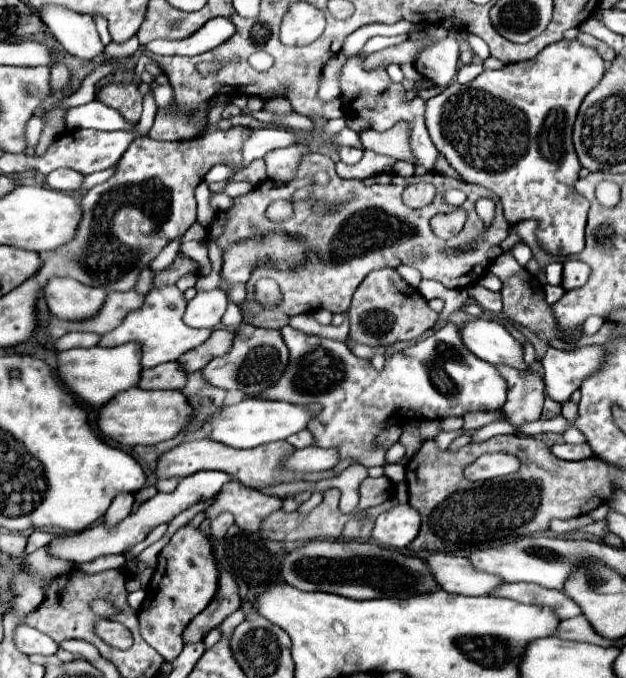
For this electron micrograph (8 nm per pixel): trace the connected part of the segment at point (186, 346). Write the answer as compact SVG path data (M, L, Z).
M163 285L163 287L155 287L147 297L145 303L139 311L127 315L125 323L111 331L105 333L101 337L103 347L115 347L115 345L123 345L129 341L137 341L143 343L143 369L155 367L159 363L167 363L167 361L177 361L183 353L191 351L193 347L205 343L209 339L209 335L213 333L213 329L193 329L187 327L183 323L183 313L185 313L185 297L183 293L177 289L177 285Z

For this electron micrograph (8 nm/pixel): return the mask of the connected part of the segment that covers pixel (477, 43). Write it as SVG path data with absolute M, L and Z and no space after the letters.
M471 35L471 37L469 37L469 45L471 45L471 49L473 49L473 53L475 53L477 57L481 57L481 59L487 59L487 57L489 57L489 47L487 47L487 43L485 43L483 39Z

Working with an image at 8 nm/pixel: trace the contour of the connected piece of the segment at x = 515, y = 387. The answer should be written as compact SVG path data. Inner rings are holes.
M499 367L499 373L509 383L507 403L501 409L507 421L513 425L537 421L541 417L545 399L545 383L541 375L533 369L515 371L513 367Z

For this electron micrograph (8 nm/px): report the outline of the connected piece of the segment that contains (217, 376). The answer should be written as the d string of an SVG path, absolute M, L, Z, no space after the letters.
M241 323L233 349L223 357L213 359L203 369L203 375L207 375L207 381L215 387L239 389L247 395L255 395L255 393L261 393L273 387L279 381L279 377L283 375L287 363L289 363L289 349L277 329L259 329L259 327Z

